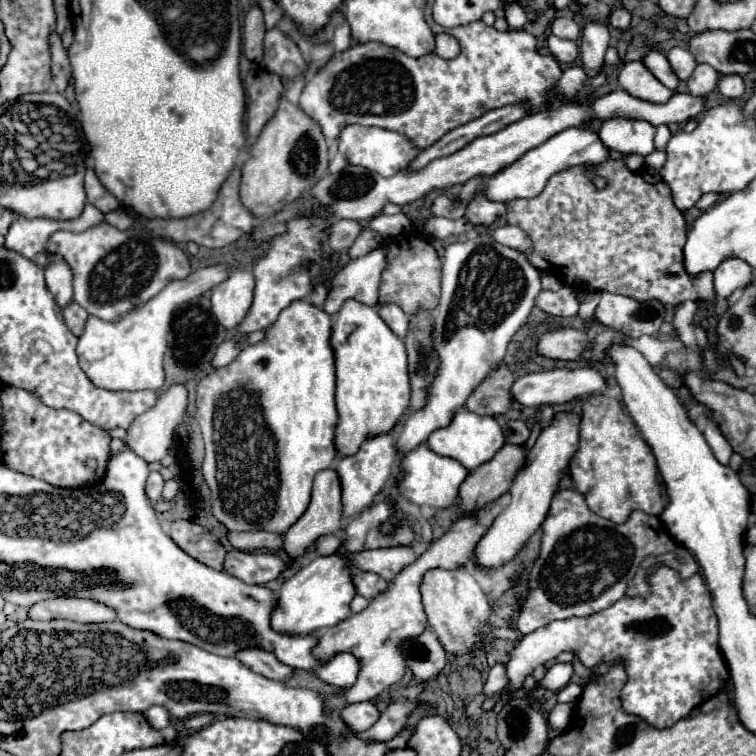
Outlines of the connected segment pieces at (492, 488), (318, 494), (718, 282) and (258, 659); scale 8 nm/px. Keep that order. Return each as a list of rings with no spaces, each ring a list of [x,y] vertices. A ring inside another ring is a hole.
[[[505,444],[487,464],[481,464],[477,470],[473,470],[461,484],[461,506],[467,512],[475,512],[505,494],[519,474],[519,468],[523,468],[525,456],[525,446]]]
[[[321,470],[315,476],[311,504],[309,504],[307,512],[287,530],[287,534],[283,538],[283,550],[293,562],[301,560],[307,554],[315,552],[315,540],[319,540],[319,536],[337,534],[341,524],[343,524],[343,518],[341,518],[341,486],[339,486],[339,478],[337,478],[335,470]]]
[[[737,258],[725,260],[715,272],[715,292],[721,298],[731,298],[735,290],[747,288],[753,282],[753,268]]]
[[[249,648],[249,650],[243,650],[237,654],[237,658],[247,666],[251,668],[253,672],[257,674],[263,674],[271,680],[279,680],[279,682],[287,682],[293,674],[295,674],[295,668],[279,662],[271,652],[265,652],[265,650],[257,650],[257,648]]]

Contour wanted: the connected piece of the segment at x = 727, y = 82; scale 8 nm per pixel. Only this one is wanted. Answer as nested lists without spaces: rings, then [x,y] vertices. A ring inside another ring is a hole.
[[[733,74],[733,76],[723,76],[719,80],[719,92],[725,96],[725,98],[739,98],[745,90],[745,84],[741,80],[741,76]]]

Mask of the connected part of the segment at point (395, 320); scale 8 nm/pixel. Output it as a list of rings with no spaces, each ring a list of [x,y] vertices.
[[[395,304],[377,306],[377,312],[379,312],[379,316],[385,320],[385,324],[387,324],[401,340],[405,340],[405,336],[407,336],[407,332],[409,332],[409,318],[407,318],[407,314],[405,314],[399,306],[395,306]]]

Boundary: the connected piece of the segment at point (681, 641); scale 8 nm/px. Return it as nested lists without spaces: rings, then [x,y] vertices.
[[[661,566],[661,568],[657,568],[655,572],[651,572],[651,574],[645,578],[645,582],[647,582],[647,586],[649,586],[649,594],[647,594],[645,598],[641,598],[641,596],[623,596],[621,600],[617,600],[613,606],[605,608],[603,612],[595,612],[595,614],[591,614],[591,616],[581,616],[581,618],[573,616],[573,618],[567,618],[567,620],[555,620],[555,622],[551,622],[551,624],[547,624],[547,626],[543,626],[543,628],[531,632],[531,634],[527,634],[527,636],[523,636],[521,642],[519,642],[519,644],[515,646],[515,650],[511,652],[509,662],[507,662],[509,692],[521,688],[521,686],[523,686],[523,680],[525,680],[527,674],[531,674],[537,666],[555,660],[555,658],[557,658],[561,652],[565,652],[565,650],[575,652],[575,654],[579,656],[579,660],[583,662],[583,666],[587,666],[587,668],[597,666],[601,660],[613,662],[615,658],[621,656],[621,658],[623,658],[623,664],[625,664],[625,672],[627,672],[627,682],[625,682],[625,686],[623,686],[623,690],[621,690],[623,710],[629,712],[629,714],[641,716],[643,720],[647,720],[647,722],[649,722],[651,726],[655,726],[655,728],[667,728],[667,726],[673,726],[677,720],[689,716],[689,712],[691,712],[695,706],[699,706],[699,704],[705,702],[707,698],[711,698],[711,696],[715,696],[717,692],[721,692],[721,690],[727,686],[727,682],[729,682],[729,668],[727,668],[727,664],[725,664],[725,660],[723,660],[723,656],[721,656],[719,644],[717,644],[717,616],[715,616],[713,606],[711,606],[711,594],[709,594],[707,586],[703,584],[703,580],[699,580],[699,576],[693,576],[693,578],[689,578],[689,580],[683,580],[675,568]]]

